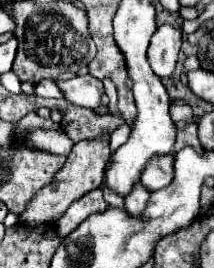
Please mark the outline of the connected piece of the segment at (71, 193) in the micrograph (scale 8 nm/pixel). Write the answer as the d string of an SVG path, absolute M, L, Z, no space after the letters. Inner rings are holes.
M100 134L92 140L80 140L74 144L66 164L62 166L60 174L56 174L56 182L52 186L46 186L44 190L40 190L40 194L36 194L36 198L28 204L28 210L24 210L24 214L20 216L20 220L24 224L40 224L40 222L56 222L72 202L76 202L78 198L82 198L84 194L88 194L94 188L100 188L104 184L104 172L106 166L110 162L110 134Z

